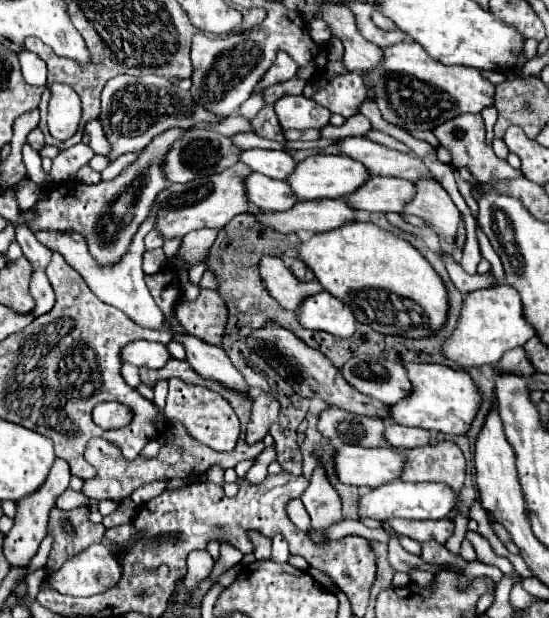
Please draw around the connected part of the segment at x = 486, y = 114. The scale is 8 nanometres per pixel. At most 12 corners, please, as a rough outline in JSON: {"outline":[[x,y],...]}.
{"outline":[[495,107],[481,111],[487,127],[487,143],[493,141],[493,125],[497,121]]}

